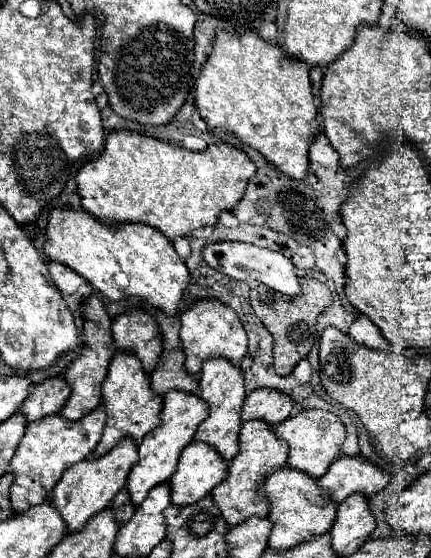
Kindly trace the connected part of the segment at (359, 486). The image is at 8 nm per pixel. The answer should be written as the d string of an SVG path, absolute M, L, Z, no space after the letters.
M339 456L327 470L327 474L323 478L319 478L319 486L331 492L331 498L335 502L343 502L349 494L359 492L365 496L371 496L379 490L383 490L389 482L389 474L381 468L377 468L375 464L371 464L367 458L363 456Z

